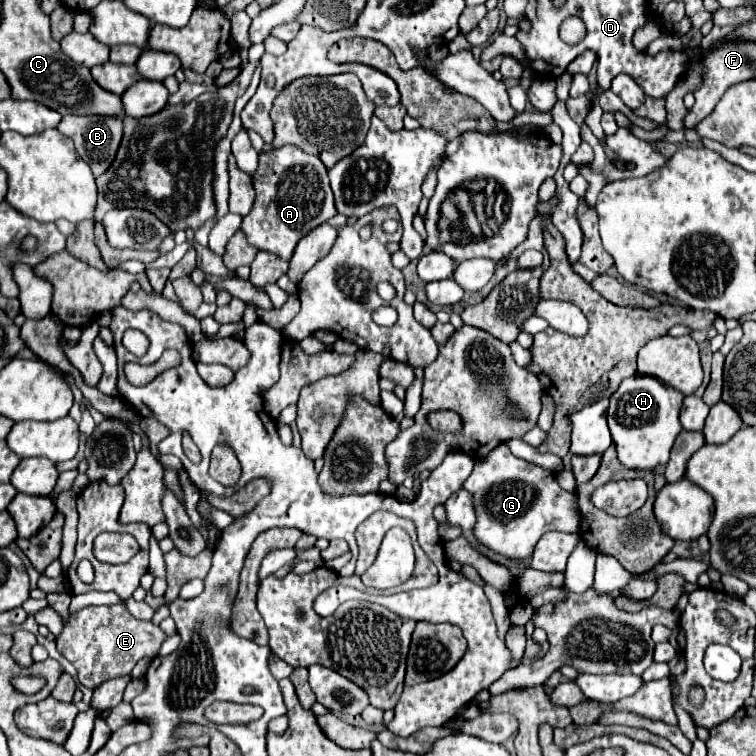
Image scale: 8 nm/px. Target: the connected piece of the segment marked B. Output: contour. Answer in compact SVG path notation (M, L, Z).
M64 116L56 128L74 140L76 152L90 164L94 176L112 164L122 138L120 116Z

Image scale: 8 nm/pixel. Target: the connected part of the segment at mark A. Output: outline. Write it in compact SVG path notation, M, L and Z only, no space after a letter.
M296 146L270 148L262 152L252 184L256 200L250 214L242 218L240 230L246 234L250 246L272 252L282 260L290 260L300 238L336 214L326 166L318 156L310 156Z

